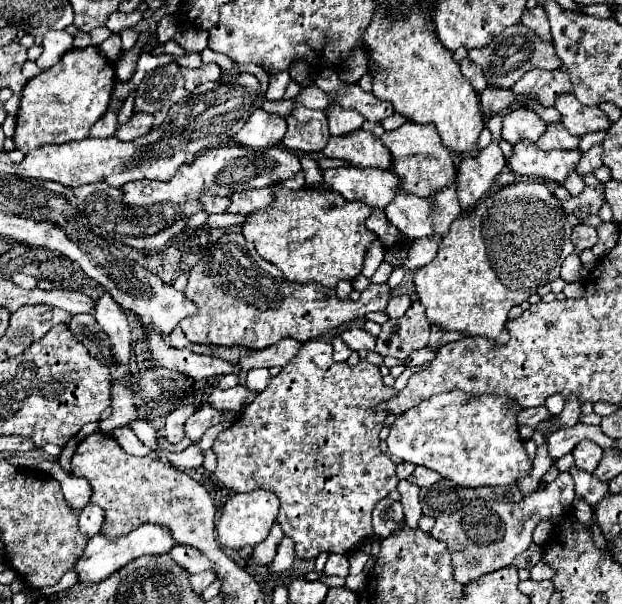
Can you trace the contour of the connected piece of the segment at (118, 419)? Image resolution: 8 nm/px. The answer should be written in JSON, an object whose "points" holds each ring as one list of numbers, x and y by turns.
{"points":[[115,383,111,387,111,393,113,393,113,401,111,401,113,415,109,419,101,421,101,431,103,433,109,433,115,427,125,427,133,419,137,419,137,409,135,409,135,403,133,403,133,395,125,387,125,383]]}

